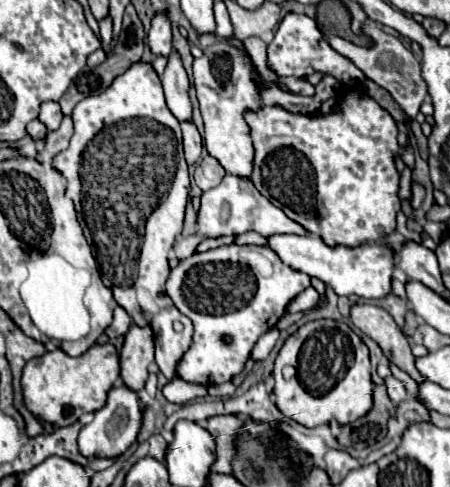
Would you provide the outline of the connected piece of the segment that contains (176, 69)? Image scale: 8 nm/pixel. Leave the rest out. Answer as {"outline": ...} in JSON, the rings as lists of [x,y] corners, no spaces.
{"outline":[[[176,52],[170,54],[166,72],[162,76],[162,86],[170,112],[180,122],[192,122],[192,100],[190,100],[190,80]]]}

